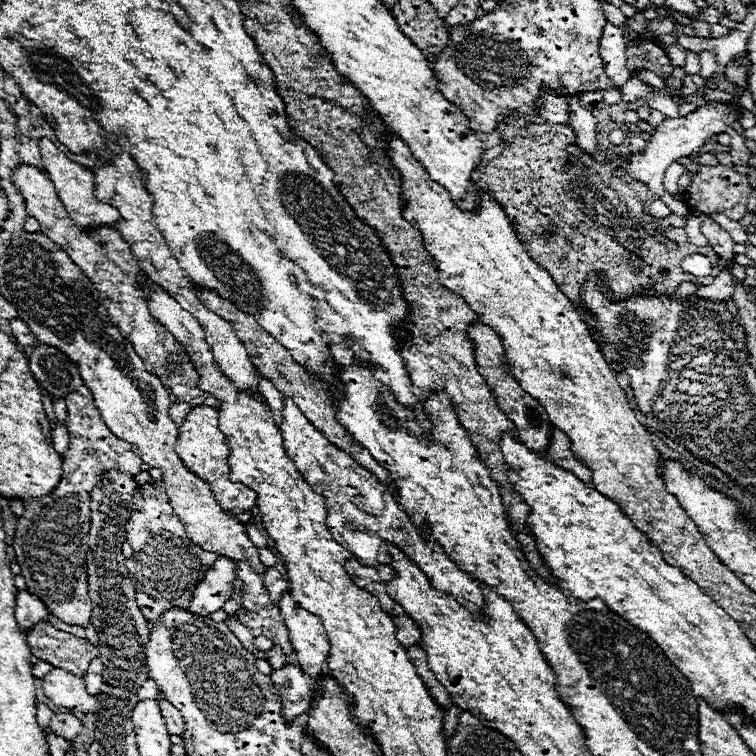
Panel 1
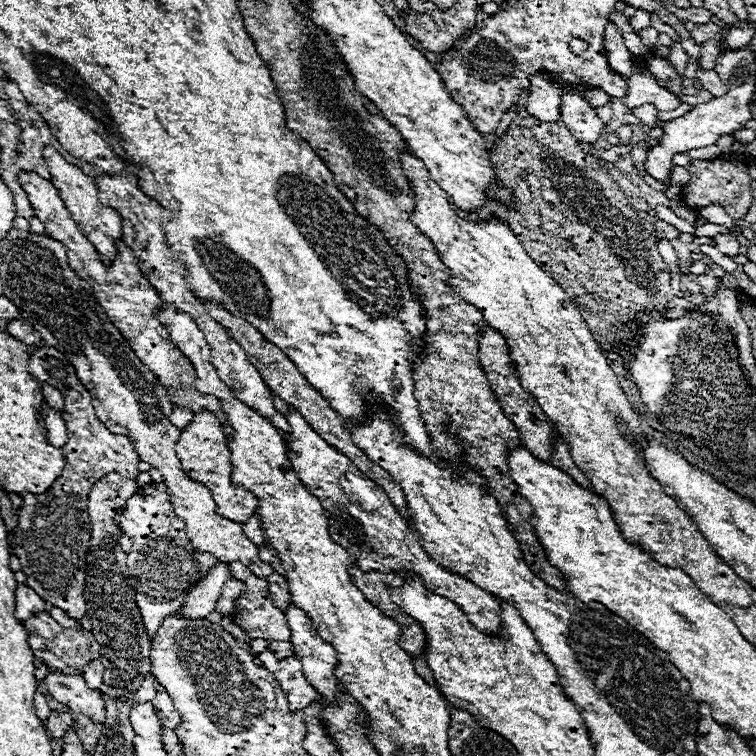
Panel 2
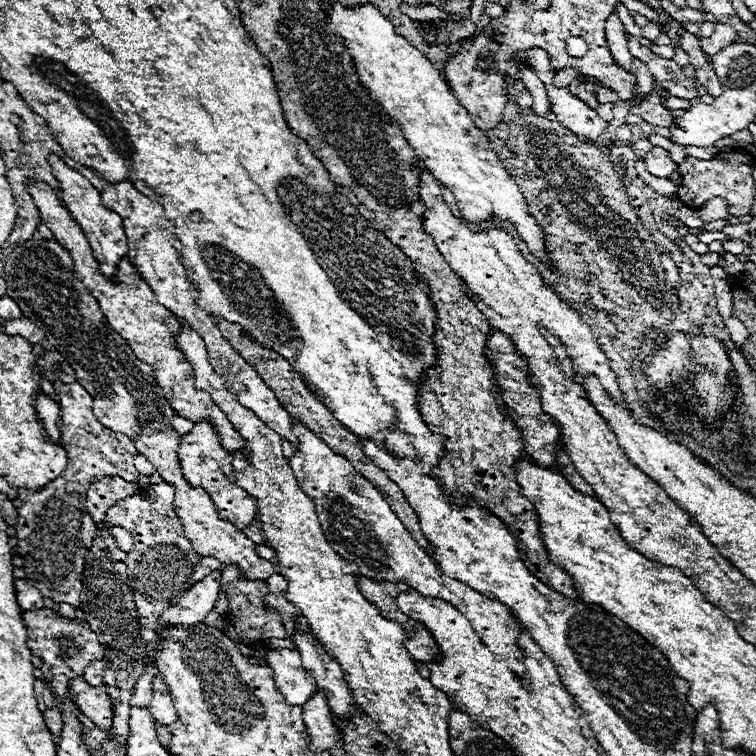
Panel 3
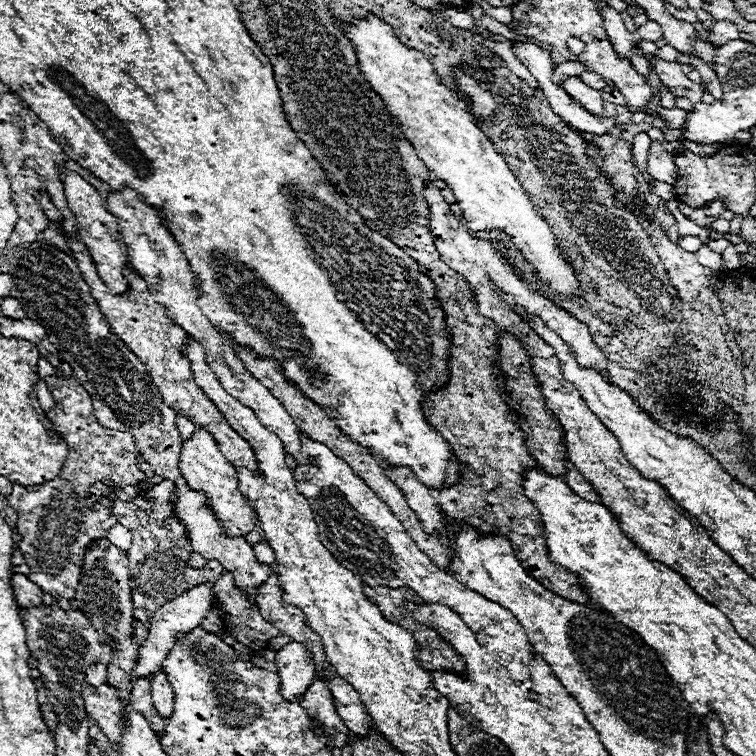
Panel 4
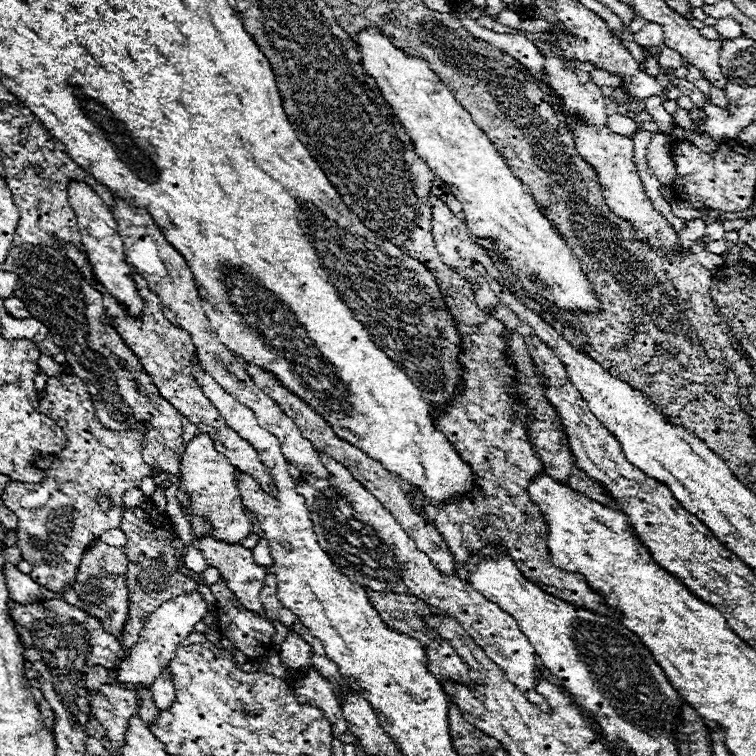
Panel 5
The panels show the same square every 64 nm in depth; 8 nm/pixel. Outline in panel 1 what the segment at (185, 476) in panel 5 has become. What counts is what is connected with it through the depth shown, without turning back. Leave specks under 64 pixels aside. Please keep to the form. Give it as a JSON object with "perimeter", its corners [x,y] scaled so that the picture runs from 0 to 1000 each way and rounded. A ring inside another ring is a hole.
{"perimeter":[[[272,534],[259,537],[249,545],[246,556],[238,563],[238,574],[233,582],[233,598],[241,606],[241,611],[246,611],[246,619],[251,619],[259,630],[265,630],[267,635],[272,635],[278,640],[278,648],[283,651],[288,667],[299,675],[299,677],[323,677],[331,675],[339,667],[339,651],[331,648],[323,640],[310,640],[304,635],[304,616],[302,616],[302,587],[296,574],[288,569],[288,545]]]}

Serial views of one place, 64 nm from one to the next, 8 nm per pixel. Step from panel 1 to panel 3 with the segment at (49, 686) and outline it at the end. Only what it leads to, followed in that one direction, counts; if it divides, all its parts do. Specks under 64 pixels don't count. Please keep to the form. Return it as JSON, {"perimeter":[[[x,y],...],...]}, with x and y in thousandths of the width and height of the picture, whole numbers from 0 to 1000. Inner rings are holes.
{"perimeter":[[[108,894],[93,899],[90,921],[103,934],[103,939],[116,947],[130,963],[143,966],[148,958],[148,931],[143,923],[142,909],[119,907]]]}

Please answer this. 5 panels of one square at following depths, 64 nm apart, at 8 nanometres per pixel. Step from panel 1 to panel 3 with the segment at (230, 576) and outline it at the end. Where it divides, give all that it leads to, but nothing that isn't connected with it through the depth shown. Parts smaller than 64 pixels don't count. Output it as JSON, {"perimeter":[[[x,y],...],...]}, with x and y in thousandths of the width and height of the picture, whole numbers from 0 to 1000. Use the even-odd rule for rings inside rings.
{"perimeter":[[[278,757],[270,767],[257,772],[233,802],[214,810],[214,823],[209,836],[222,825],[262,825],[272,817],[275,810],[283,807],[286,788],[291,783],[294,757]]]}

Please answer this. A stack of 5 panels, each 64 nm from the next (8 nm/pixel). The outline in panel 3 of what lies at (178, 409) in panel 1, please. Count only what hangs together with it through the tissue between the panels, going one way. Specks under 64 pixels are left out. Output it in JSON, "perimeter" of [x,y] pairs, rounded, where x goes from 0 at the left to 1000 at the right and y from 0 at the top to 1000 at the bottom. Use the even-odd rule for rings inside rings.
{"perimeter":[[[230,548],[230,550],[228,550],[225,561],[228,561],[228,563],[230,563],[230,569],[235,569],[238,574],[246,574],[246,571],[251,571],[251,569],[254,569],[254,563],[257,563],[257,558],[254,558],[254,556],[249,556],[249,553],[241,553],[241,550],[235,550],[235,548]]]}

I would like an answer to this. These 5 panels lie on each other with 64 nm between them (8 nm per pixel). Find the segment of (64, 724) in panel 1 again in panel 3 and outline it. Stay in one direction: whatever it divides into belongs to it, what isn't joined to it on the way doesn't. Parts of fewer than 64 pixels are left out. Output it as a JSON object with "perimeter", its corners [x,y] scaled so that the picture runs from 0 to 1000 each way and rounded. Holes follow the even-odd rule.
{"perimeter":[[[63,937],[63,939],[58,942],[58,955],[61,955],[63,966],[66,966],[71,974],[77,974],[77,971],[82,968],[82,944],[79,944],[77,937]]]}

